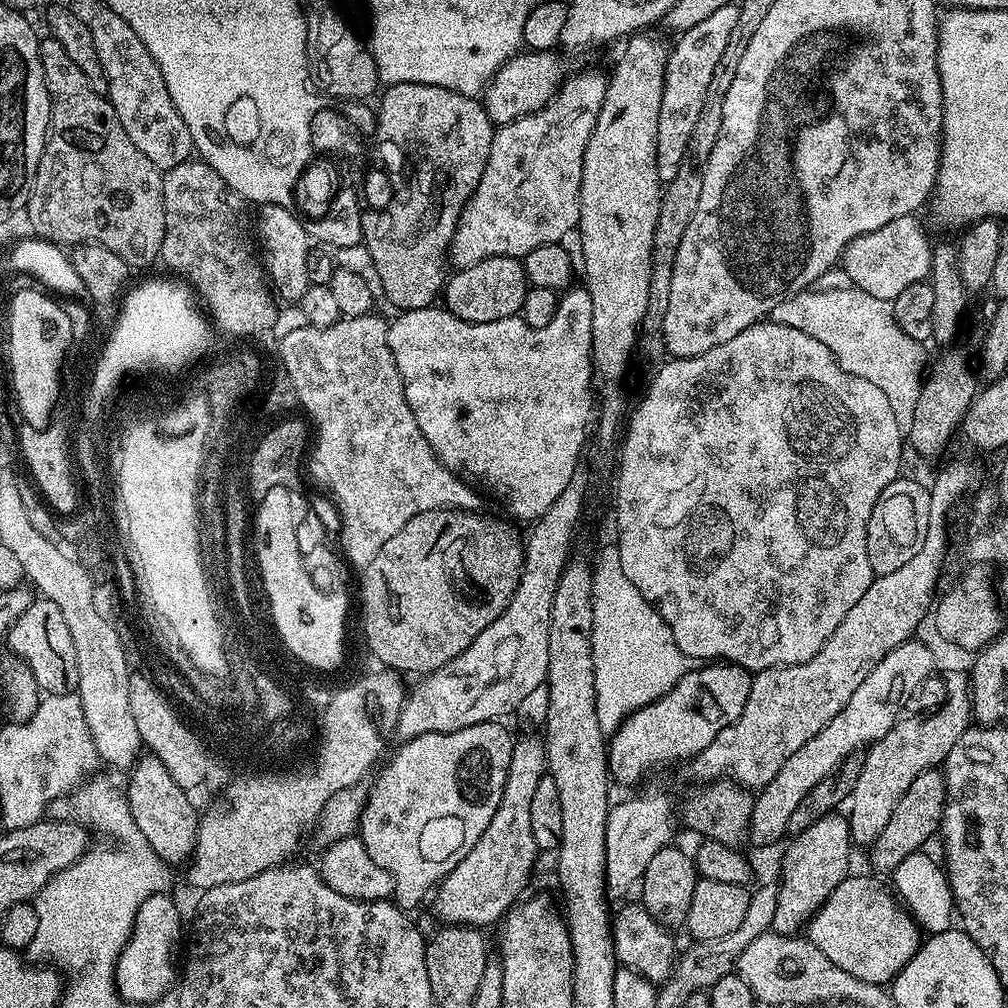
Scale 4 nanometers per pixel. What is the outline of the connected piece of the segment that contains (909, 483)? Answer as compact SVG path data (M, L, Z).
M898 478L882 490L874 510L870 514L870 522L866 530L866 554L870 558L870 570L873 577L894 574L898 566L906 566L918 550L922 550L926 530L928 529L928 515L930 502L929 489L924 488L916 480Z

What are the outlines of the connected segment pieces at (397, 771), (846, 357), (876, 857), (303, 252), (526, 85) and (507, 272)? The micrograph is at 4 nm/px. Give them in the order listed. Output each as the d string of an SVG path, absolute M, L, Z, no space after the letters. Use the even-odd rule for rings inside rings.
M487 720L453 732L431 732L405 740L393 754L392 761L381 770L372 789L367 789L358 835L364 841L366 854L370 854L382 870L390 870L396 887L394 902L398 907L405 910L418 907L424 900L424 892L431 893L444 876L470 854L482 830L490 826L490 818L494 818L494 810L498 810L498 802L502 802L502 786L506 786L514 743L514 736L502 725Z
M851 286L843 287L828 288L825 292L800 292L797 296L778 302L770 318L776 324L794 326L794 330L802 330L802 334L818 338L818 342L822 342L822 346L826 346L826 350L838 358L842 370L858 374L858 378L866 378L866 382L874 382L874 386L886 394L900 429L907 429L914 418L914 406L918 406L918 394L929 363L924 353L925 345L908 334L902 334L894 318L892 301L873 298Z
M931 768L914 782L910 782L910 790L902 794L898 806L894 806L894 814L890 814L890 822L886 822L886 830L878 834L878 838L870 846L872 864L880 872L891 874L900 862L905 861L908 854L913 854L925 847L928 839L940 831L940 823L944 821L946 810L946 782L940 768Z
M264 204L259 207L256 214L256 234L260 245L262 262L265 266L267 274L275 293L284 298L283 301L294 304L301 300L302 296L307 292L311 282L308 278L306 264L310 253L310 237L308 235L305 223L301 222L293 215L294 212L286 207L277 204Z
M524 50L511 56L498 69L482 93L482 103L488 109L488 117L492 119L493 125L509 124L511 120L529 116L531 112L537 112L552 101L566 79L566 71L556 55L555 51Z
M495 256L494 258L486 258L469 268L461 268L453 271L447 277L442 289L442 300L449 312L452 312L466 322L474 322L475 324L499 324L501 322L511 321L519 313L529 287L528 275L525 274L524 265L517 257Z

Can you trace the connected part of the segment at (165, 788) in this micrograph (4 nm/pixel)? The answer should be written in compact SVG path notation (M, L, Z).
M151 754L141 755L132 765L130 775L132 777L128 780L126 795L130 814L134 814L134 822L138 822L138 830L142 830L146 842L150 842L165 864L183 865L192 855L200 829L200 816L188 797L191 795L182 786L178 786L174 778L170 778L170 770L166 770L160 759Z

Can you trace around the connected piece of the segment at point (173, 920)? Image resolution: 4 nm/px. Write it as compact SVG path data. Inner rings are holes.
M157 894L146 898L136 915L132 927L132 937L116 963L116 990L120 997L134 1006L151 1005L152 1001L173 987L172 951L176 948L176 939L180 936L180 912L171 900L171 895Z

